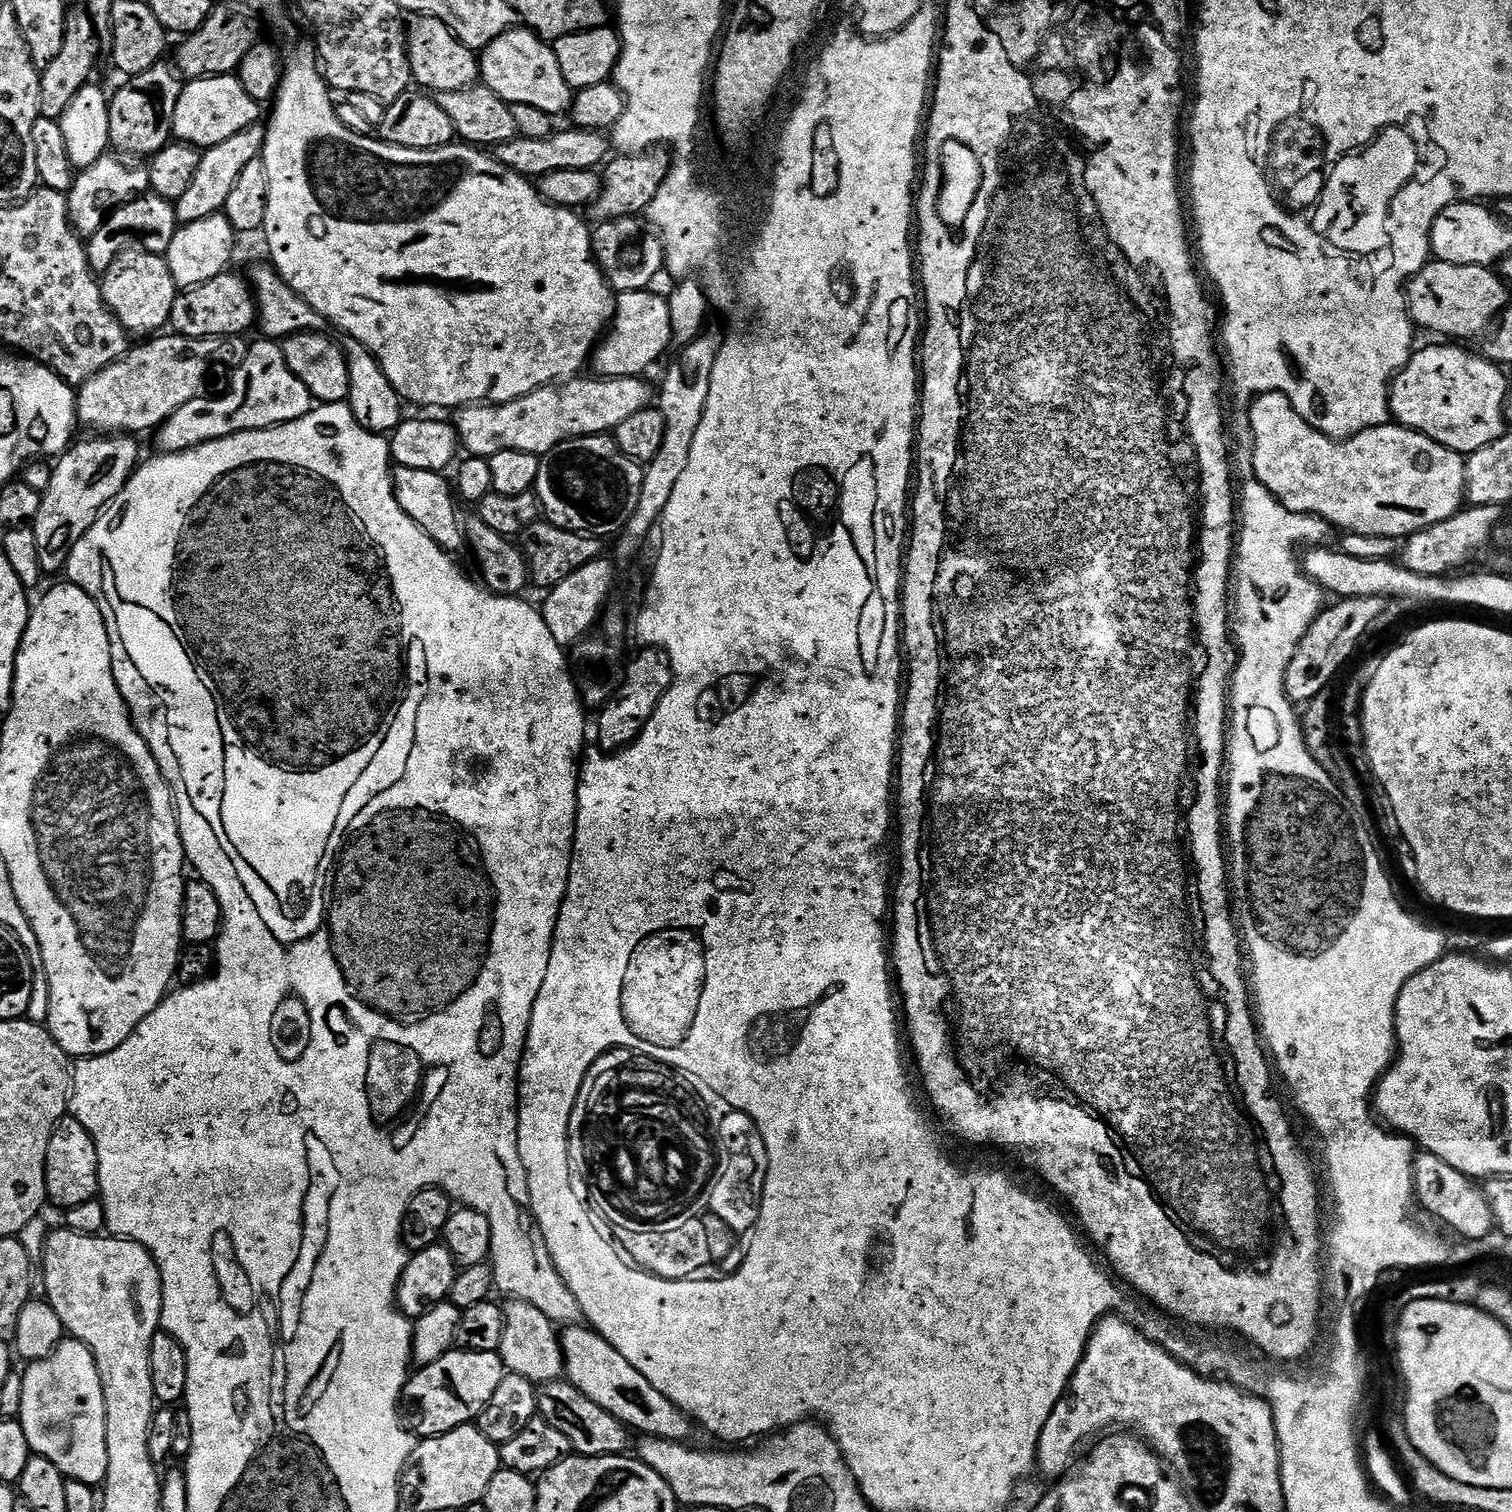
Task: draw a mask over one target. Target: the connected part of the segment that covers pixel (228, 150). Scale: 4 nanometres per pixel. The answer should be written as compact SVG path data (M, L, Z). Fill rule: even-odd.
M263 123L251 124L234 138L226 138L226 142L207 149L201 155L198 174L194 176L194 182L190 182L190 186L187 188L186 194L182 194L182 198L174 201L176 218L181 225L223 213L226 202L230 198L230 190L234 190L234 182L238 182L238 174L242 174L242 170L246 166L250 166L250 162L257 160L263 153L265 131Z

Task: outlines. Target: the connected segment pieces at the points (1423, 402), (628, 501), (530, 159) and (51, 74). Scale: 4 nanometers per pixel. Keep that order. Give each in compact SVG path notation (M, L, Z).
M1436 342L1440 344L1432 344L1429 348L1413 351L1412 359L1408 361L1408 364L1401 372L1399 372L1392 382L1391 389L1388 393L1388 406L1391 415L1394 417L1395 423L1406 427L1412 428L1415 432L1421 432L1426 434L1426 438L1430 438L1434 442L1438 442L1442 446L1446 446L1450 450L1459 452L1461 454L1471 454L1482 450L1482 446L1490 446L1490 442L1494 442L1498 438L1502 438L1506 431L1506 425L1504 425L1504 403L1508 400L1508 380L1504 377L1505 369L1496 363L1484 358L1484 356L1475 352L1467 352L1464 348L1455 348L1455 343L1452 342Z
M611 435L579 436L573 440L563 440L558 446L554 446L554 450L543 456L534 491L540 499L542 516L547 523L562 530L582 532L585 536L605 538L604 536L615 537L623 533L630 518L634 518L634 510L638 510L638 497L642 494L643 481L644 468L637 461L631 460Z
M568 126L565 132L553 131L550 138L526 138L517 135L510 142L495 145L494 155L508 168L513 168L518 174L529 178L539 178L558 170L596 170L608 156L606 137L604 132L596 132L593 128Z
M69 7L64 17L64 25L66 34L58 58L54 58L54 62L50 62L50 66L40 72L40 115L51 120L59 120L66 106L74 102L74 94L78 94L78 90L93 79L92 71L96 68L96 58L102 47L102 41L96 35L96 24L87 7Z

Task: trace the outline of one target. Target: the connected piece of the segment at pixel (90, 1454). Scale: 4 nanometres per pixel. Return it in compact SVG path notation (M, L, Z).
M65 1338L56 1352L41 1360L33 1360L23 1369L22 1406L19 1421L26 1430L26 1442L33 1453L50 1458L68 1480L103 1485L108 1477L108 1439L106 1438L106 1402L94 1354L80 1340Z

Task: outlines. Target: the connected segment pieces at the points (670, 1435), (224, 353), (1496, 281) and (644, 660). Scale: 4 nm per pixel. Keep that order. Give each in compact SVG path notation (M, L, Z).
M581 1323L565 1327L560 1332L560 1345L564 1355L564 1376L568 1383L574 1385L590 1402L602 1406L606 1414L614 1414L625 1428L640 1436L653 1436L663 1440L673 1440L679 1444L691 1441L691 1436L698 1432L691 1416L684 1412L666 1394L654 1390L606 1338L599 1336L591 1327Z
M175 334L157 335L79 385L76 397L79 423L93 428L96 434L137 434L159 429L186 402L201 399L200 391L215 368L227 373L244 361L250 347L246 341L244 336L195 340Z
M1433 259L1426 267L1418 273L1417 276L1413 276L1406 285L1406 307L1408 309L1408 317L1412 319L1413 325L1417 329L1425 328L1428 332L1437 332L1437 337L1440 338L1456 338L1452 336L1476 336L1479 332L1487 333L1489 329L1493 327L1494 321L1500 316L1504 308L1510 303L1510 297L1508 297L1509 285L1505 283L1503 279L1491 267L1484 267L1482 265L1450 265L1444 261Z
M648 646L633 661L625 665L625 672L611 698L599 711L598 744L599 749L613 753L633 743L639 737L642 728L649 722L664 692L672 684L672 664L663 649Z

